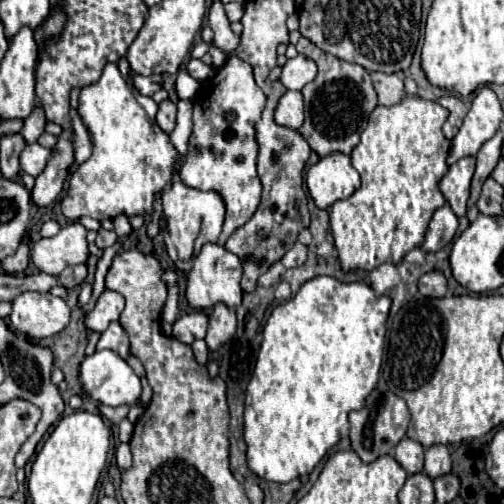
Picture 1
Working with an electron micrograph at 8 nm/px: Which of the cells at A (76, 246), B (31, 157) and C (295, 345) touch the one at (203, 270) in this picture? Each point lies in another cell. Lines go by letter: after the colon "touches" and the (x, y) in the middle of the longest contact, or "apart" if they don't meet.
A: apart
B: apart
C: apart

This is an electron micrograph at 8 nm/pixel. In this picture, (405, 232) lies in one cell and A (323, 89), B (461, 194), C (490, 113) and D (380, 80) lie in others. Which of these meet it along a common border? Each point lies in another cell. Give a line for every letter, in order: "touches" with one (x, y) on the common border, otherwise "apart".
A: touches (363, 129)
B: touches (440, 188)
C: touches (446, 157)
D: touches (394, 104)

